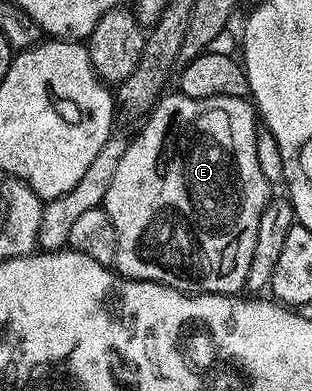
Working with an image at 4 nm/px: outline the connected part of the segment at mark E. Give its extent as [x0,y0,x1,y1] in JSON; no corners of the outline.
[102,94,270,294]

